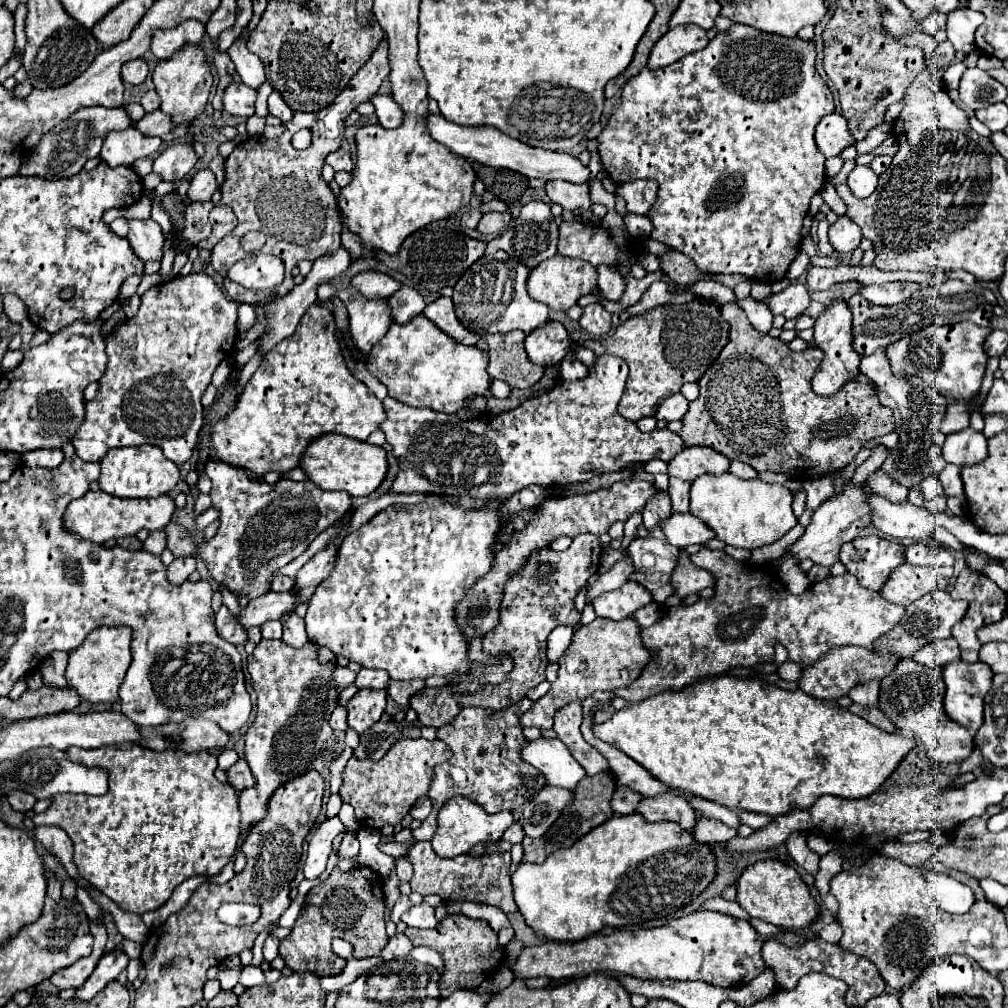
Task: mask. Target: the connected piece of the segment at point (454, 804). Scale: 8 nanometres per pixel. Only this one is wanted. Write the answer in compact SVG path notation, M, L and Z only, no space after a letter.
M454 796L438 812L438 828L436 828L434 838L430 840L430 844L432 844L434 852L440 854L442 858L456 858L460 854L468 854L480 842L500 840L502 834L506 832L506 828L510 828L512 824L514 824L512 812L488 814L476 802L472 802L468 798L462 798L462 796Z

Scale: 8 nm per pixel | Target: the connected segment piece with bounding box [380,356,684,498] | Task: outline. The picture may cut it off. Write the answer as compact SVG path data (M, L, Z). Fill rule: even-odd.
M598 356L594 368L588 372L588 376L584 380L578 382L560 382L558 386L554 386L550 392L546 392L544 396L536 396L536 398L528 398L524 404L520 404L514 410L508 412L500 412L500 414L486 414L482 418L474 418L474 420L462 420L458 418L458 414L446 414L446 412L434 412L430 408L414 408L408 404L402 404L398 400L392 398L384 398L384 410L388 414L386 422L380 426L380 430L386 434L386 442L392 446L394 456L400 462L400 470L398 476L394 478L392 488L388 490L390 494L412 494L412 492L426 492L426 494L448 494L448 496L470 496L470 498L488 498L488 496L500 496L500 498L508 498L514 492L530 486L530 484L540 484L546 488L553 486L566 486L568 484L586 482L596 474L604 474L604 472L614 472L614 470L622 470L628 462L648 462L652 458L660 458L670 462L682 448L684 448L684 440L676 434L670 432L668 428L664 430L654 430L650 434L644 434L642 430L638 430L638 426L632 420L626 420L618 414L618 402L620 396L624 392L624 382L628 376L628 366L624 364L624 360L616 358L616 356ZM434 442L442 442L446 444L446 448L442 448L442 452L438 448L434 448Z

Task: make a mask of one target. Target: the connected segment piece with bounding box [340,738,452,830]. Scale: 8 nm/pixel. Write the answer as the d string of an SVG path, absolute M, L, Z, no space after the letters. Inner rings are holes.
M398 740L382 760L378 762L360 762L358 758L350 758L346 768L344 768L344 784L340 788L340 796L344 802L348 802L354 812L356 812L356 818L360 822L360 826L366 826L366 828L376 828L380 830L384 824L400 824L400 820L408 814L408 810L412 808L412 804L420 798L420 796L426 796L432 780L434 780L434 766L442 764L442 762L448 762L452 756L450 748L446 742L442 740Z

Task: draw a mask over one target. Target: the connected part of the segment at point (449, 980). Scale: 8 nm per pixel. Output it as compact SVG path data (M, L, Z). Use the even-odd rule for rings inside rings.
M450 914L432 930L406 928L406 936L412 940L414 946L428 946L440 952L444 960L440 990L446 996L456 988L478 988L484 980L490 978L492 972L496 972L496 968L502 966L504 960L504 948L498 944L498 934L490 928L490 924L484 920L472 920L464 914Z

